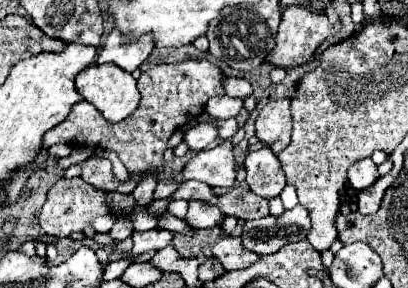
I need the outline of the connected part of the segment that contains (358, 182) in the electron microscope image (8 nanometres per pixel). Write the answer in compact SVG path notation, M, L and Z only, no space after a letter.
M364 158L356 164L352 164L350 170L348 170L348 182L356 190L366 190L376 180L378 180L378 170L376 170L376 164L370 158Z

